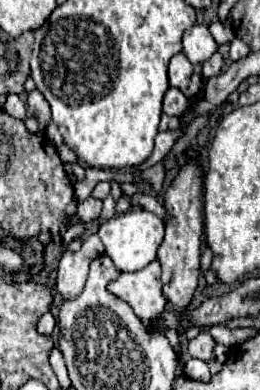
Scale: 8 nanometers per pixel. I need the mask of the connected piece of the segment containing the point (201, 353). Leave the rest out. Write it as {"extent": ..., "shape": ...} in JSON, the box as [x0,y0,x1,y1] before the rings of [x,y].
{"extent":[188,331,214,361],"shape":[[[202,331],[196,339],[190,341],[188,345],[188,353],[196,359],[202,359],[202,361],[210,361],[212,359],[212,351],[214,351],[214,339],[208,335],[208,331]]]}

